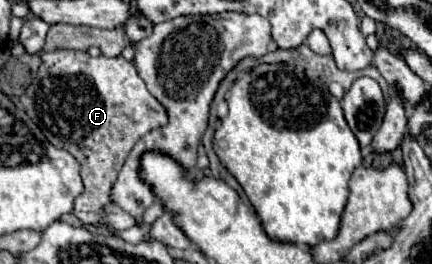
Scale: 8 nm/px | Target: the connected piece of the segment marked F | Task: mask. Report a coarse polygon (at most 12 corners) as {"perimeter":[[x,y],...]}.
{"perimeter":[[43,52],[25,112],[81,164],[101,210],[135,142],[169,116],[123,56]]}

